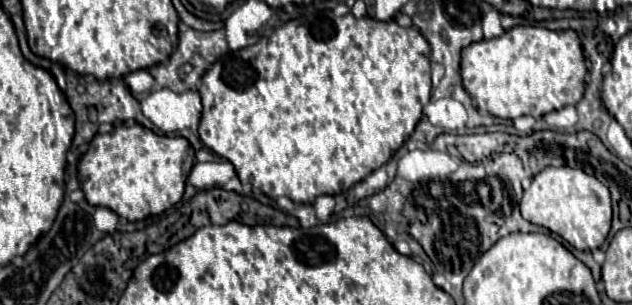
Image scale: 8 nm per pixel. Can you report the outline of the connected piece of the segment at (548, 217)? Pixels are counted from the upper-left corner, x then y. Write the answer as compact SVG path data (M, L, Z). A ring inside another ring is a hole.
M547 166L523 192L521 216L531 224L559 234L577 250L595 250L605 242L611 230L611 198L607 186L583 170L573 170L569 166Z

